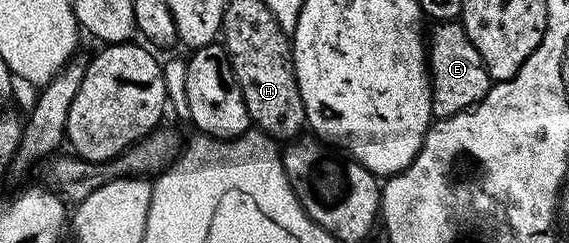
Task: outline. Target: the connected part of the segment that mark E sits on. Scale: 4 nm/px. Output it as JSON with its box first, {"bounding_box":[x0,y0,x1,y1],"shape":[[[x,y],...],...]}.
{"bounding_box":[429,21,493,120],"shape":[[[443,21],[432,35],[429,35],[429,78],[431,80],[431,114],[436,120],[448,119],[462,111],[469,111],[476,103],[482,103],[493,86],[493,81],[481,61],[481,53],[469,41],[469,33],[462,22]]]}

